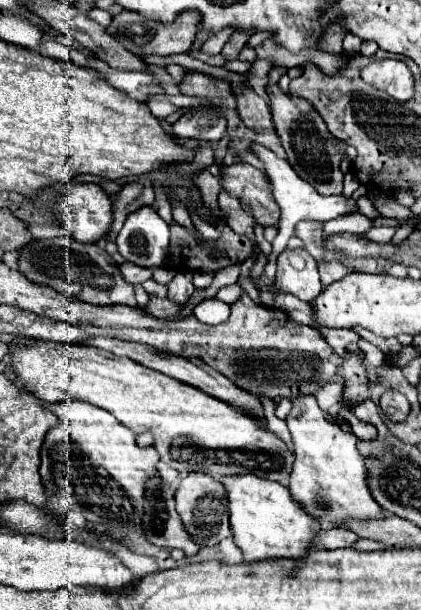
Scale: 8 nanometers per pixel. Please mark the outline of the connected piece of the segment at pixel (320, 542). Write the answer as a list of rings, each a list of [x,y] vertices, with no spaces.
[[[333,528],[333,530],[321,530],[317,534],[317,548],[349,548],[357,542],[357,534],[345,530],[345,528]]]

